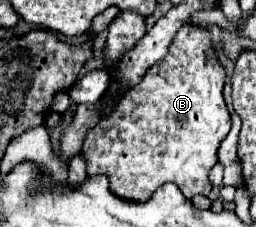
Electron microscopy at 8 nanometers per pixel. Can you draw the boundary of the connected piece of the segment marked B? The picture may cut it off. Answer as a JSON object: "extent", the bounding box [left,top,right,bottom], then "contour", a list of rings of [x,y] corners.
{"extent":[82,25,230,201],"contour":[[[184,25],[168,47],[168,55],[152,65],[144,79],[134,89],[124,93],[116,107],[108,109],[102,121],[86,135],[82,149],[86,173],[90,177],[106,175],[110,179],[110,191],[126,201],[148,201],[150,195],[164,183],[174,183],[188,199],[196,193],[208,195],[212,191],[208,173],[218,161],[216,153],[222,139],[230,131],[230,113],[222,97],[222,87],[224,69],[210,47],[210,33]]]}

